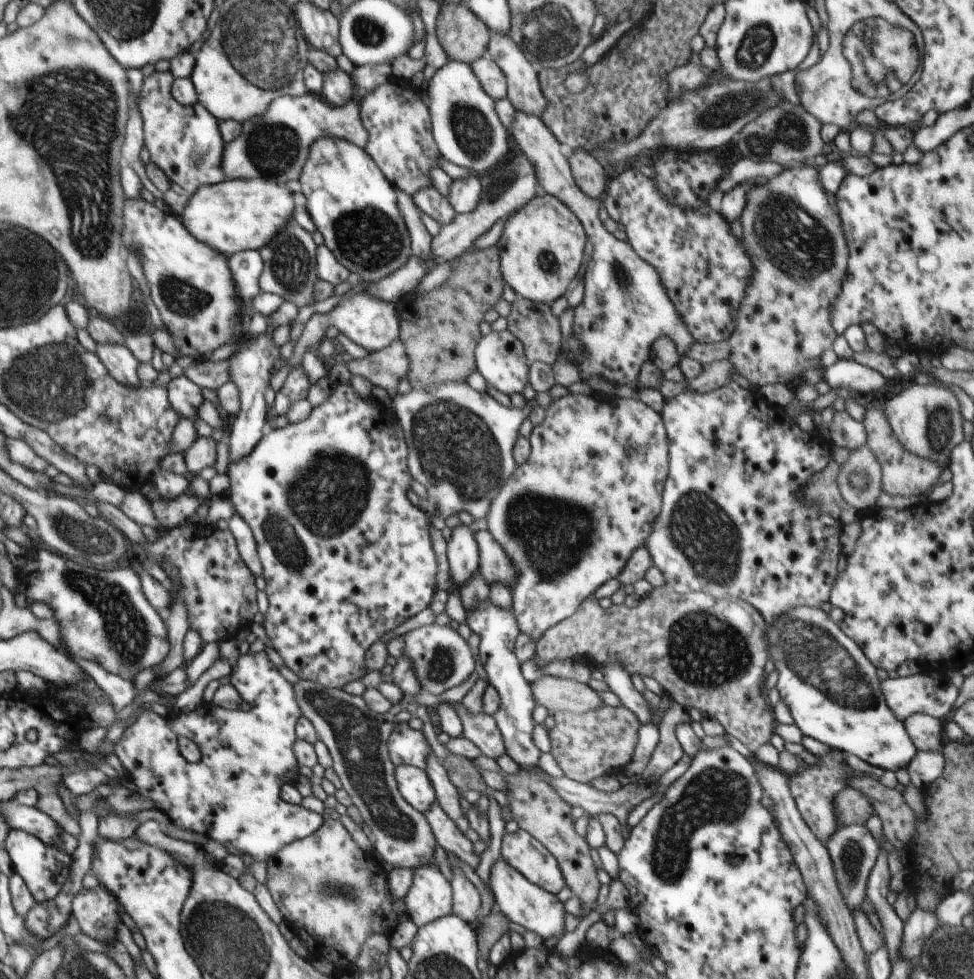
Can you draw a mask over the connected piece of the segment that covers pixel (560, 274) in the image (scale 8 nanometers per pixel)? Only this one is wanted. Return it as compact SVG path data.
M548 194L531 198L530 202L508 218L502 238L496 244L503 281L526 300L551 305L561 296L567 296L574 287L587 241L587 232L578 217L558 198Z

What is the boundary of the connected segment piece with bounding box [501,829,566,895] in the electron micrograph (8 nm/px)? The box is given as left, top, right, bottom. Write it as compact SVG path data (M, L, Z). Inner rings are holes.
M524 829L504 834L501 857L530 882L552 894L558 894L566 886L554 855Z

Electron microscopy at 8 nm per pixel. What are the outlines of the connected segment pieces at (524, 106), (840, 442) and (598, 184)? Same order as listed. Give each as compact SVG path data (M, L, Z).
M492 32L488 56L503 70L507 80L507 98L517 111L537 117L547 110L539 74L524 57L521 48L508 36Z
M836 411L830 423L830 440L834 446L842 446L850 451L867 444L867 432L862 422L854 420L845 411Z
M582 147L577 148L569 157L569 165L578 188L589 197L602 199L606 192L606 179L596 155Z

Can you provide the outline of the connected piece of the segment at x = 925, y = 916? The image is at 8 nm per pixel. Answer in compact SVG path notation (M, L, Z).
M917 907L904 924L901 955L911 961L918 960L925 938L939 927L939 920L935 912Z

